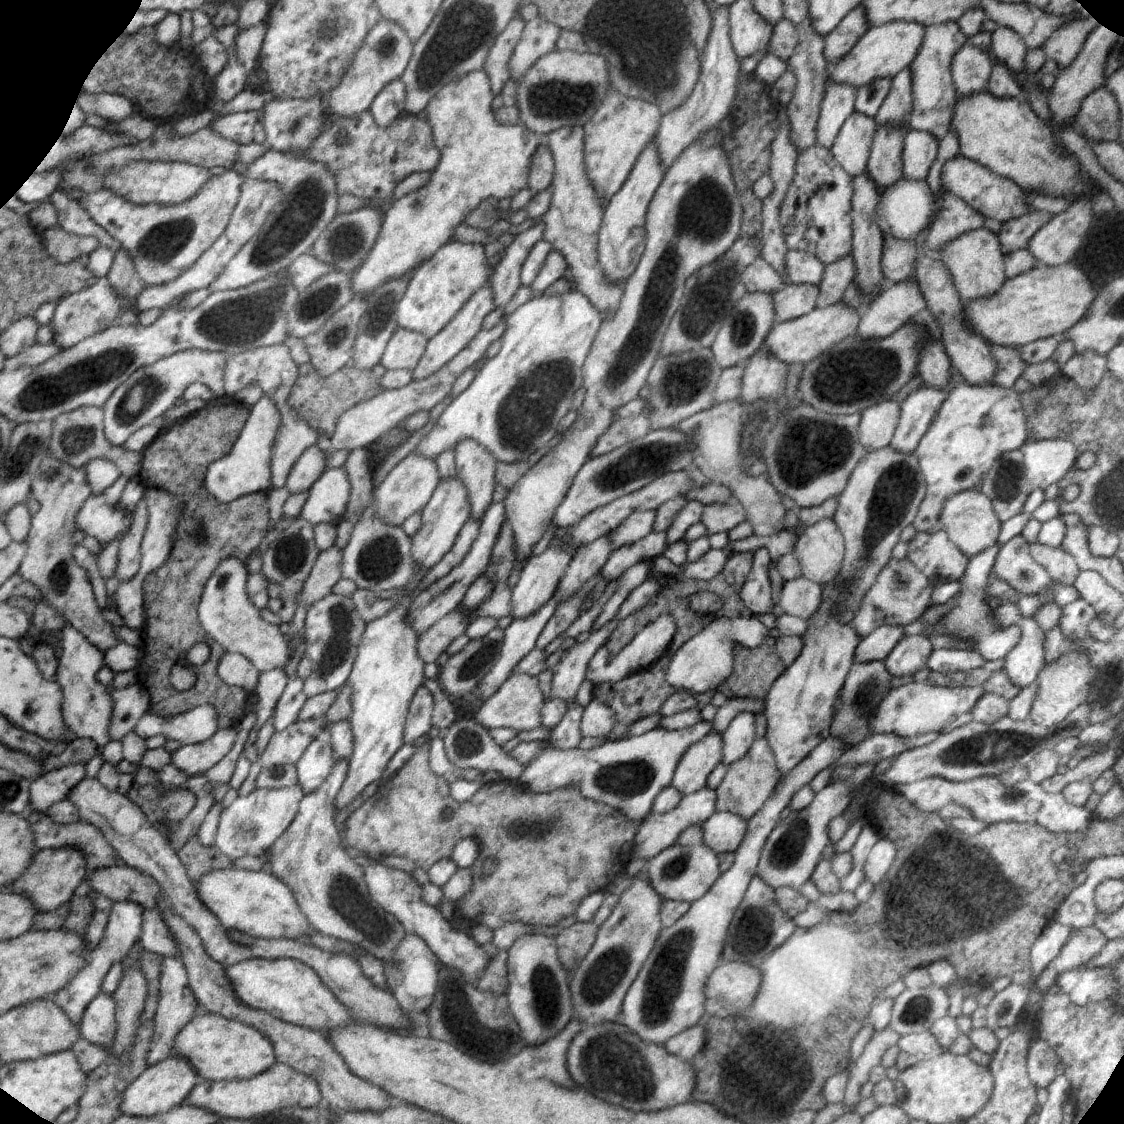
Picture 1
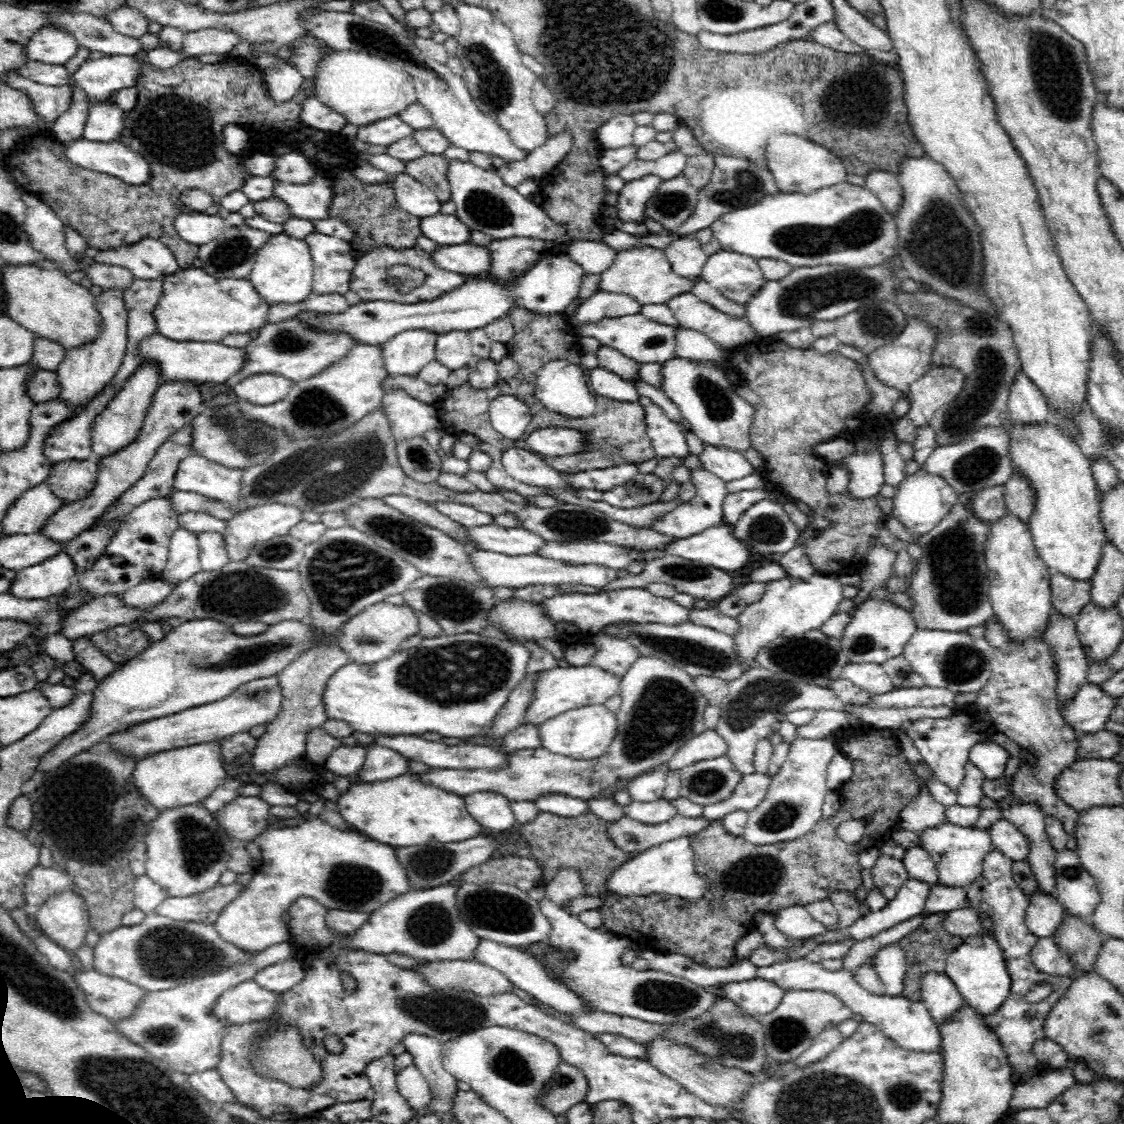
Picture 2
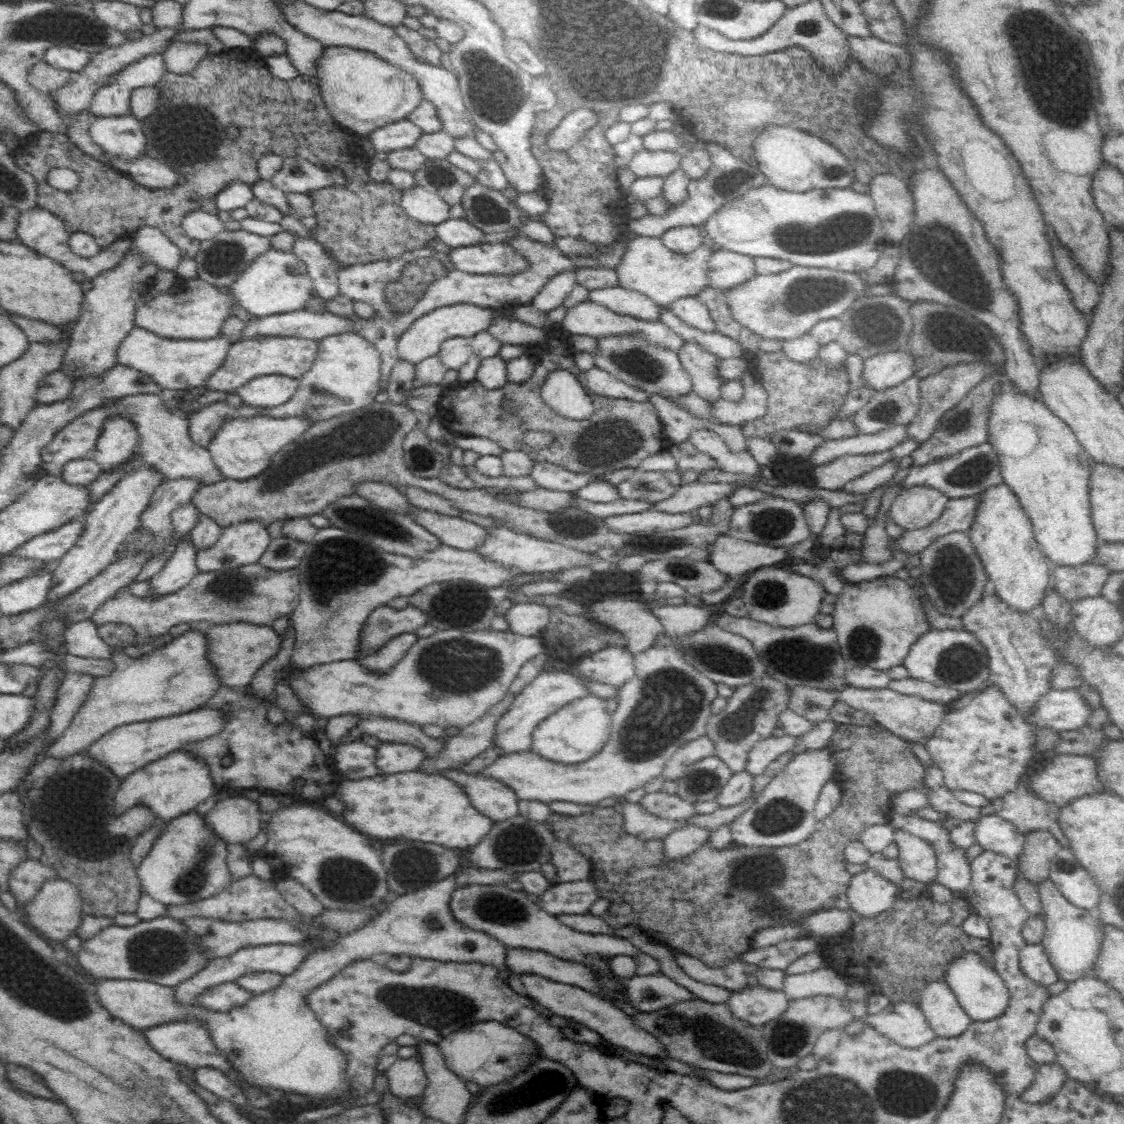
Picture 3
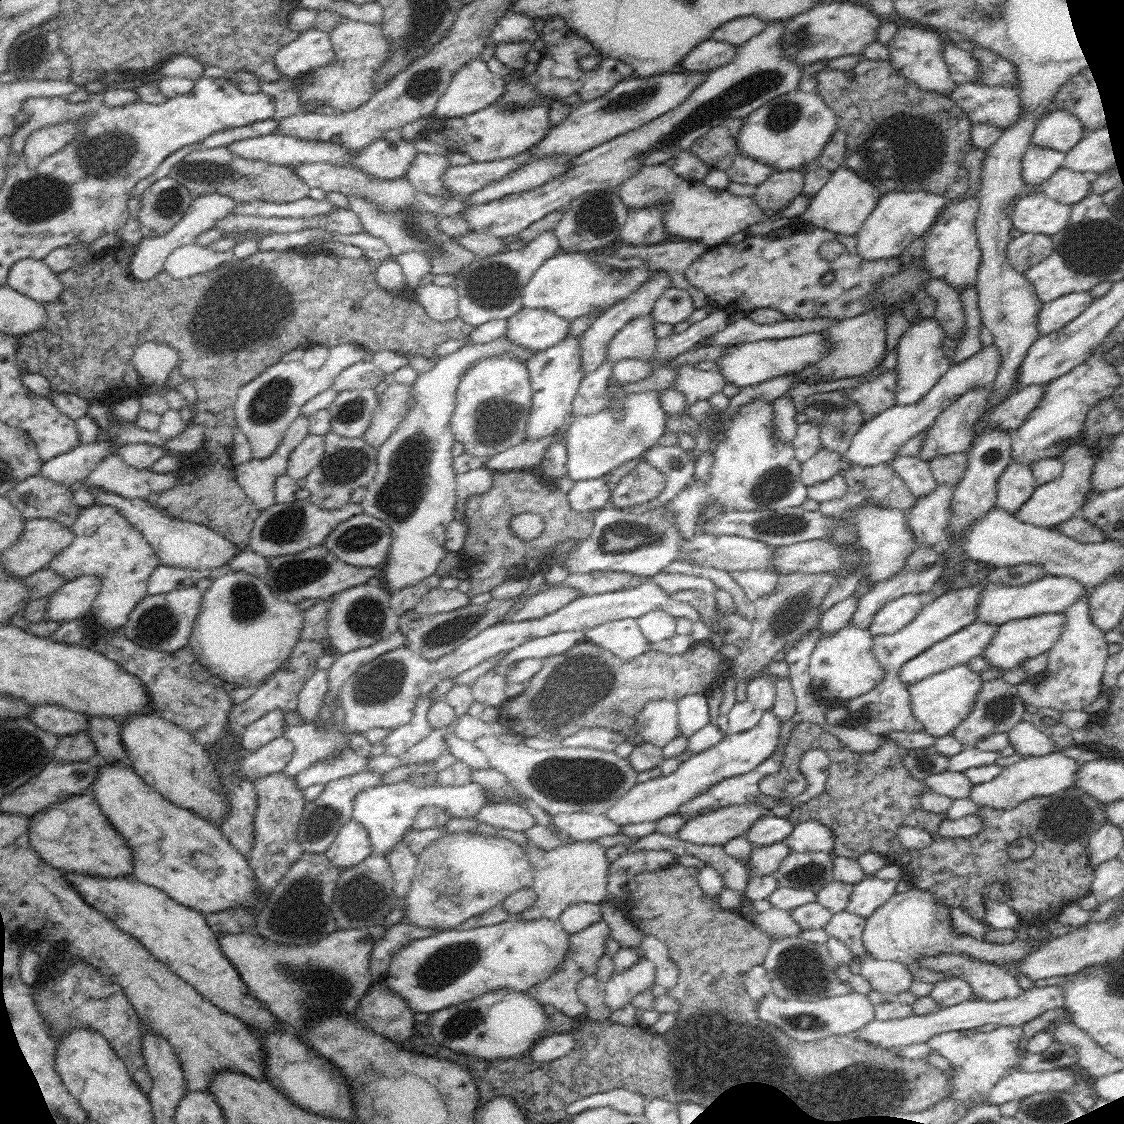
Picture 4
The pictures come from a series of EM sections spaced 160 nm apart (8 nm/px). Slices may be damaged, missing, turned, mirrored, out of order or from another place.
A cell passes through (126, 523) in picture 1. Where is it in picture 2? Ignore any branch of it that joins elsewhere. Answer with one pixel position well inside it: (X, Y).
(907, 1022)

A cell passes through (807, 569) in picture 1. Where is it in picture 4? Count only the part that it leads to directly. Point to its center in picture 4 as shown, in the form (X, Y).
(737, 753)

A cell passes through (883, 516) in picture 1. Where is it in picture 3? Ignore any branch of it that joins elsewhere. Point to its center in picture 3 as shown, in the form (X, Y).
(291, 357)

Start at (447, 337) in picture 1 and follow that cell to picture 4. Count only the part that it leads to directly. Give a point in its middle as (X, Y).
(413, 490)

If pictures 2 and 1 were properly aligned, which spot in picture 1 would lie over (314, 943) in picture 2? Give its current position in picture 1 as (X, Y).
(399, 138)

